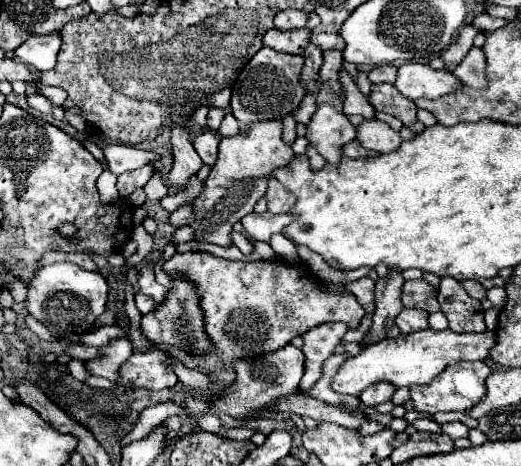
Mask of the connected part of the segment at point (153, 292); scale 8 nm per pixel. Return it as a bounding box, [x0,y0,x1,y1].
[138,259,168,307]

